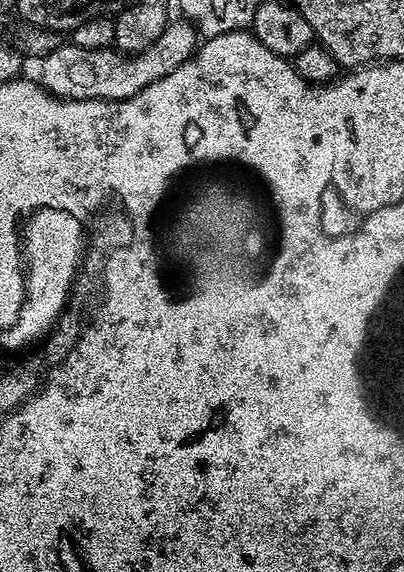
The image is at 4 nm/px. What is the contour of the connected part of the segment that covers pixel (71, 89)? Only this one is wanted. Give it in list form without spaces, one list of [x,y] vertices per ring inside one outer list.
[[[183,18],[173,19],[162,34],[146,50],[125,54],[115,47],[86,50],[71,42],[61,43],[49,56],[39,61],[39,83],[47,92],[61,100],[125,100],[150,86],[158,78],[164,78],[182,62],[191,58],[198,47],[198,33]]]

